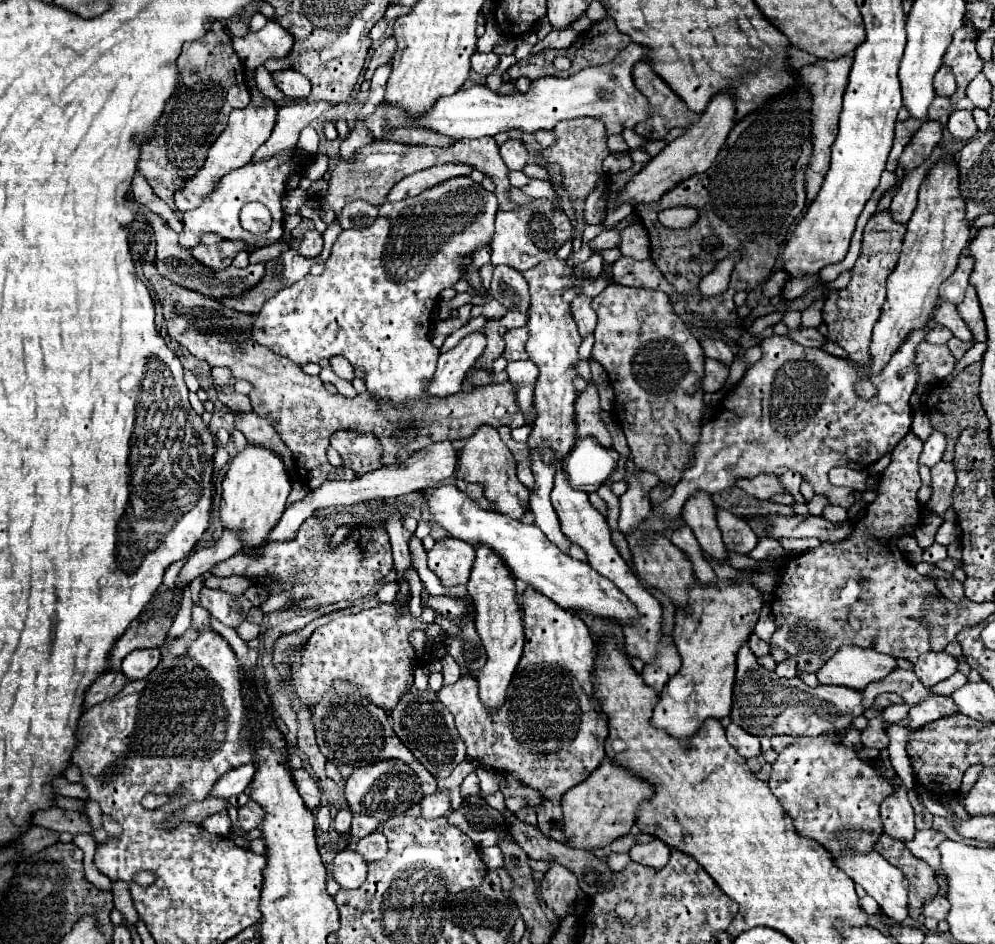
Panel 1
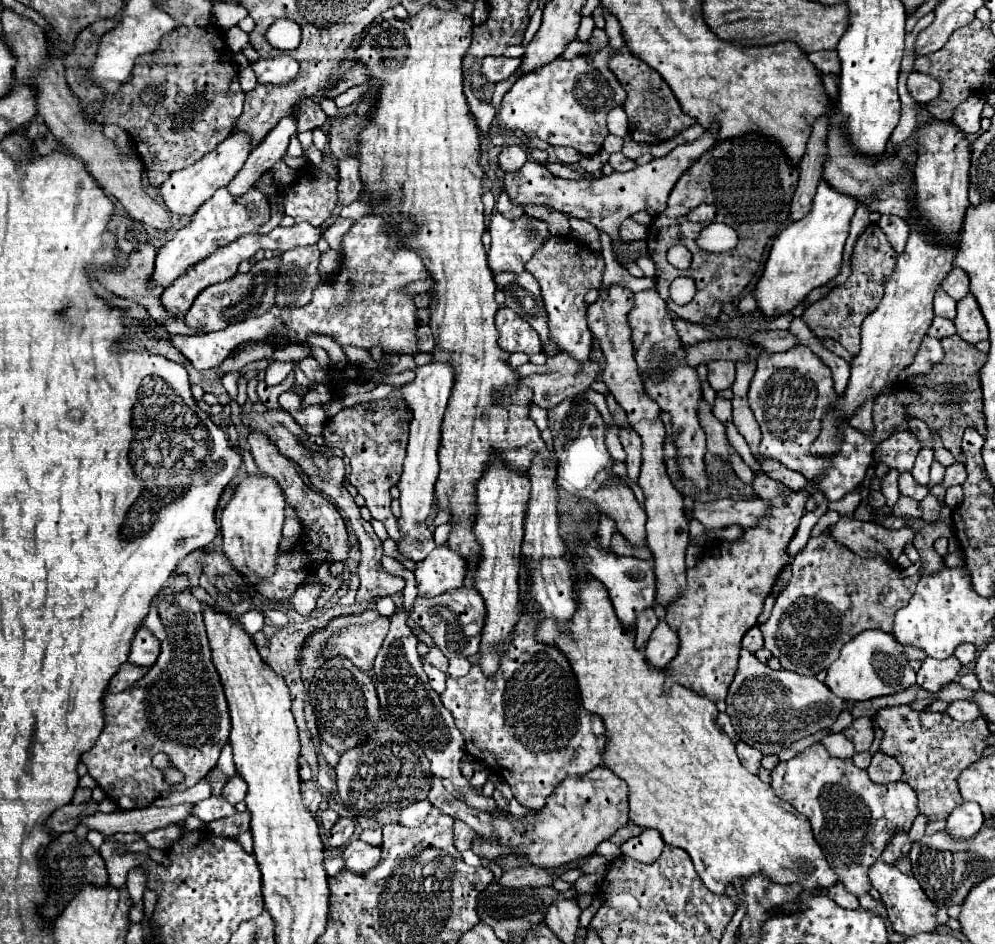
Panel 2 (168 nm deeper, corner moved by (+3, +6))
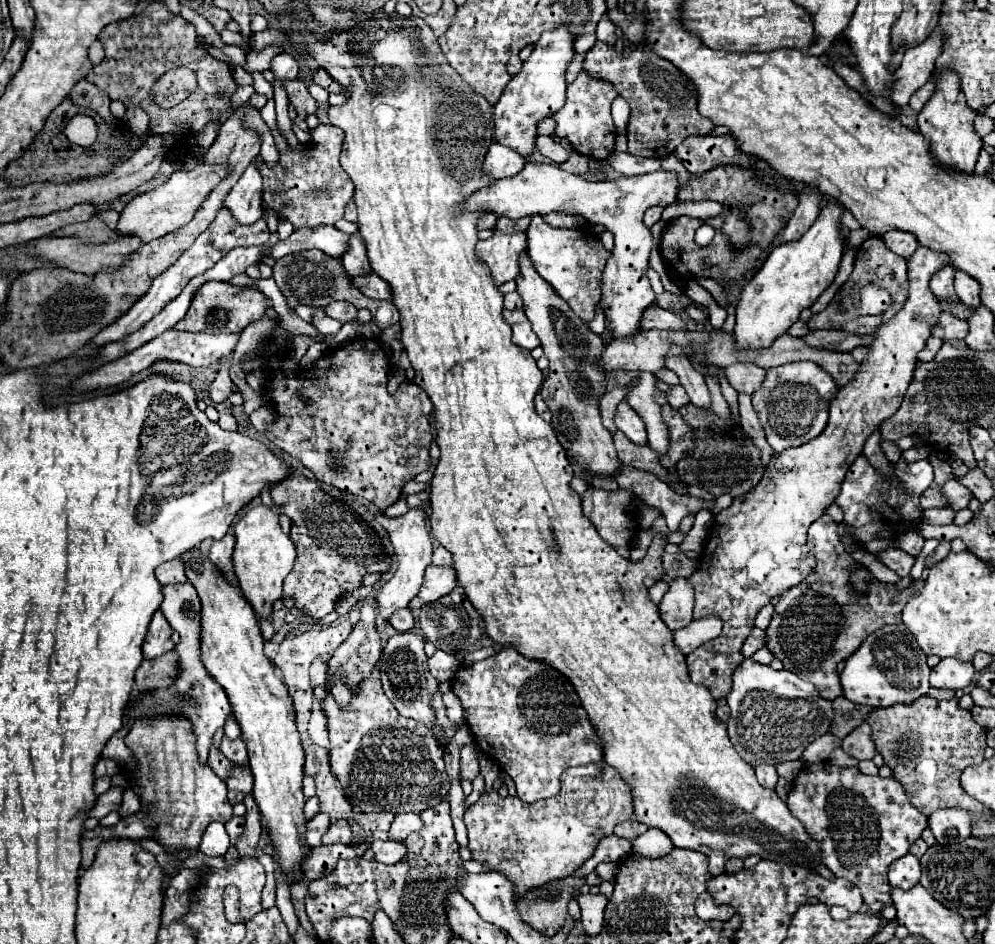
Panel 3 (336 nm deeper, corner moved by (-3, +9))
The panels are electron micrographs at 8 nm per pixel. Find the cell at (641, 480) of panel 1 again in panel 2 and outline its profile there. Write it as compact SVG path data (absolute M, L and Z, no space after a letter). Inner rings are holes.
M619 429L621 445L627 453L627 473L631 481L637 481L641 469L641 437L633 429Z

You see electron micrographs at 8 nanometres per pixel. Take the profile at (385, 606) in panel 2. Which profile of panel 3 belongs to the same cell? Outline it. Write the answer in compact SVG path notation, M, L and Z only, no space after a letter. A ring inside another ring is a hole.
M399 608L399 612L393 612L391 616L391 626L397 630L397 632L407 632L413 628L415 620L413 620L413 614L409 608Z

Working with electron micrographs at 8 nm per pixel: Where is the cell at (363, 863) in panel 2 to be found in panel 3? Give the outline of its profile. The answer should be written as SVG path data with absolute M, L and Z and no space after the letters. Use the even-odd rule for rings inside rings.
M373 840L371 842L371 850L375 854L375 862L383 862L383 864L397 864L405 858L405 846L401 842L395 840Z

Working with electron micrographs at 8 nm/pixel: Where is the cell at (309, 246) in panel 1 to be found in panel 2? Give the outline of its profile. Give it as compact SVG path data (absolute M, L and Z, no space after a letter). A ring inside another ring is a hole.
M297 247L281 255L275 293L279 307L303 307L311 303L313 291L321 283L319 257L317 247Z

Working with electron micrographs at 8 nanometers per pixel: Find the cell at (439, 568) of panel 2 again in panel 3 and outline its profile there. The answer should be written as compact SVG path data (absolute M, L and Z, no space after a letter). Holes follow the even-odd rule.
M429 564L429 568L425 570L425 580L423 586L419 590L419 594L411 600L409 608L417 610L423 604L435 602L437 598L449 594L453 588L457 586L457 572L453 566L437 566L437 564Z

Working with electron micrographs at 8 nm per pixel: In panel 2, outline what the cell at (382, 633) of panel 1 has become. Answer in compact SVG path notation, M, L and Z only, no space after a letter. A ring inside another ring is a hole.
M377 617L371 625L367 627L349 627L333 639L329 639L329 645L323 649L323 655L345 655L351 659L357 667L363 671L373 669L375 655L389 631L389 619L387 617Z

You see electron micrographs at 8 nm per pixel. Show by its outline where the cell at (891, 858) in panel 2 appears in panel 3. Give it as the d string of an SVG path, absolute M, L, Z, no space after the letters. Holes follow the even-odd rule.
M905 854L901 860L895 860L889 866L889 884L899 886L903 890L909 890L919 882L921 866L919 860L913 854Z

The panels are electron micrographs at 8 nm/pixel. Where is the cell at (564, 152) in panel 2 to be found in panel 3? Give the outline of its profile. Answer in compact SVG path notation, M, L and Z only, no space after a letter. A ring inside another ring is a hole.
M573 152L569 156L569 160L565 160L561 164L563 170L569 170L573 174L589 174L589 158L587 156L581 156L579 152Z

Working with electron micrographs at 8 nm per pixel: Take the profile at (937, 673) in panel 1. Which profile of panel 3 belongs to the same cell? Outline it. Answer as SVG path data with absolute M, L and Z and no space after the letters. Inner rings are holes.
M943 658L935 668L931 668L933 688L965 688L971 684L975 668L971 662L961 662L957 658Z

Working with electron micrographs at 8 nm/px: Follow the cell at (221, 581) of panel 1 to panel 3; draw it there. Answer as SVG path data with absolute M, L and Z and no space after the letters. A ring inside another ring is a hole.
M293 472L271 486L271 496L279 510L293 520L289 538L297 548L297 558L283 582L283 596L289 596L297 610L309 612L313 618L323 618L333 612L333 604L339 596L361 586L363 574L381 574L389 568L387 552L379 536L363 518L359 520L347 502L329 496L315 480Z

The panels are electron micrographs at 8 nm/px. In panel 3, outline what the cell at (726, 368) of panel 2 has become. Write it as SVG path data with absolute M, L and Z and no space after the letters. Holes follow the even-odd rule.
M741 362L741 364L731 364L729 368L725 368L725 378L737 392L753 394L761 386L765 378L765 370L755 364Z

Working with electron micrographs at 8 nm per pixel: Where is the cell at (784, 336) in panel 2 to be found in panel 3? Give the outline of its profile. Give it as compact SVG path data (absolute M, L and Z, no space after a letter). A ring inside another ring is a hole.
M811 330L809 334L801 336L805 344L813 348L825 348L831 352L849 352L855 346L869 346L871 336L855 336L849 332L837 332L837 330Z

